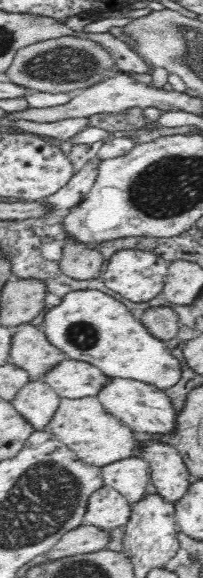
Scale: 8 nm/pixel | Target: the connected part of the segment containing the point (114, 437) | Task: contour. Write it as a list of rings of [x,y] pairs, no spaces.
[[[97,397],[61,398],[59,408],[44,430],[70,447],[79,459],[100,468],[131,457],[136,446],[133,430],[123,424],[118,417],[105,411]]]

